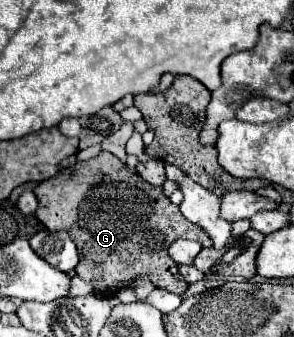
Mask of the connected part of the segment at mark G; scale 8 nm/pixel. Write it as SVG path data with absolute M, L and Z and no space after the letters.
M100 152L98 156L76 162L70 168L64 168L58 172L58 176L40 182L36 188L38 198L38 210L36 218L50 230L68 230L72 240L78 246L80 252L80 264L76 266L76 274L84 280L94 282L96 294L112 296L120 290L122 282L128 282L140 274L148 274L154 282L154 286L164 288L174 294L184 294L188 288L188 282L182 280L178 266L168 256L168 246L178 238L192 238L200 244L210 244L210 236L196 224L188 222L180 208L172 204L164 194L160 186L152 186L146 180L142 180L138 174L132 174L114 154Z

